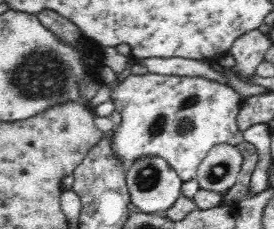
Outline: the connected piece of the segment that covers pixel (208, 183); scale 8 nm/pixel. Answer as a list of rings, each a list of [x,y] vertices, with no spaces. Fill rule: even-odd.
[[[215,145],[203,158],[197,171],[200,189],[225,194],[237,183],[244,158],[236,146]]]

